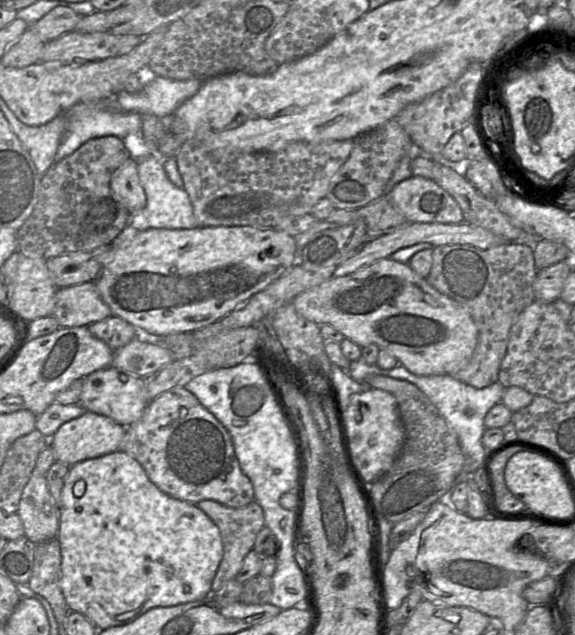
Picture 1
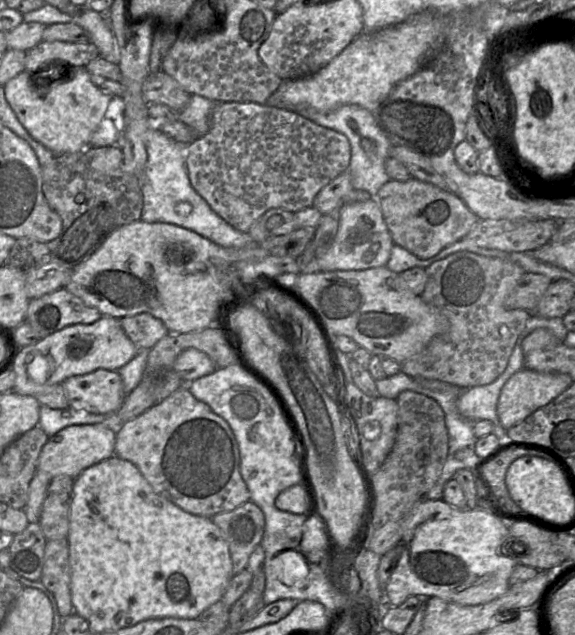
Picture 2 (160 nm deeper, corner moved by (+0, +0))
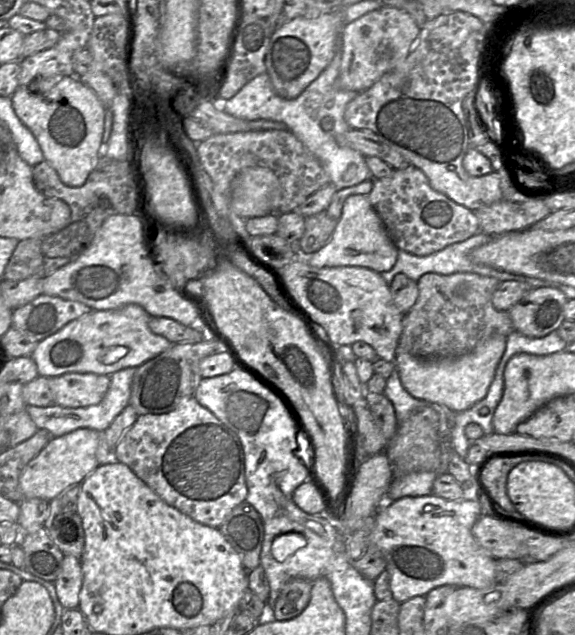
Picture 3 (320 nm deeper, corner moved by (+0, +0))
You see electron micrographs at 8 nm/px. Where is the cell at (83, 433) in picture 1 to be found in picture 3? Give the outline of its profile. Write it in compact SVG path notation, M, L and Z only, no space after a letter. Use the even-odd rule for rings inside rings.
M79 428L59 437L52 437L46 446L24 468L19 485L23 498L41 498L50 501L73 484L81 484L99 465L113 458L113 449L104 439L104 433L91 428Z

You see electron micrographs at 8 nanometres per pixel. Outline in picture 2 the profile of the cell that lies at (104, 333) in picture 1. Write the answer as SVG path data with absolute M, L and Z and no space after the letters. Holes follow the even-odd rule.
M149 313L123 317L120 323L126 335L139 349L151 349L169 334L164 323Z

